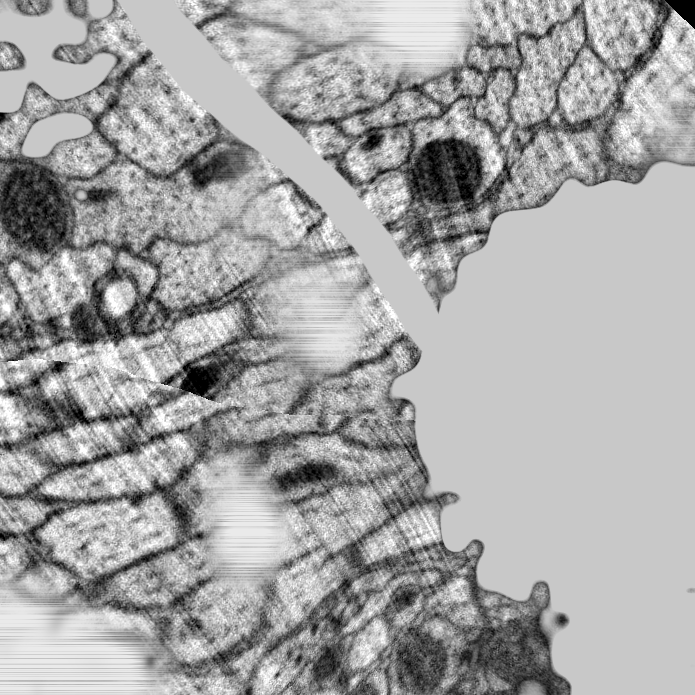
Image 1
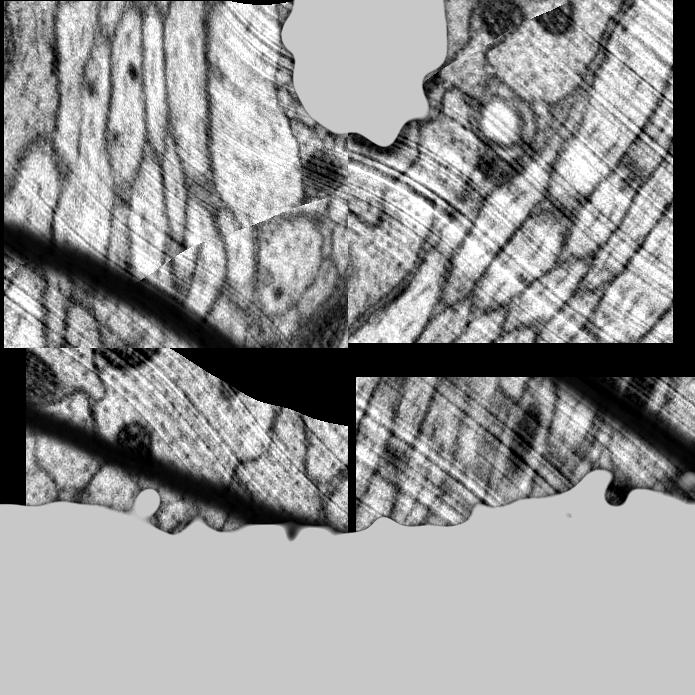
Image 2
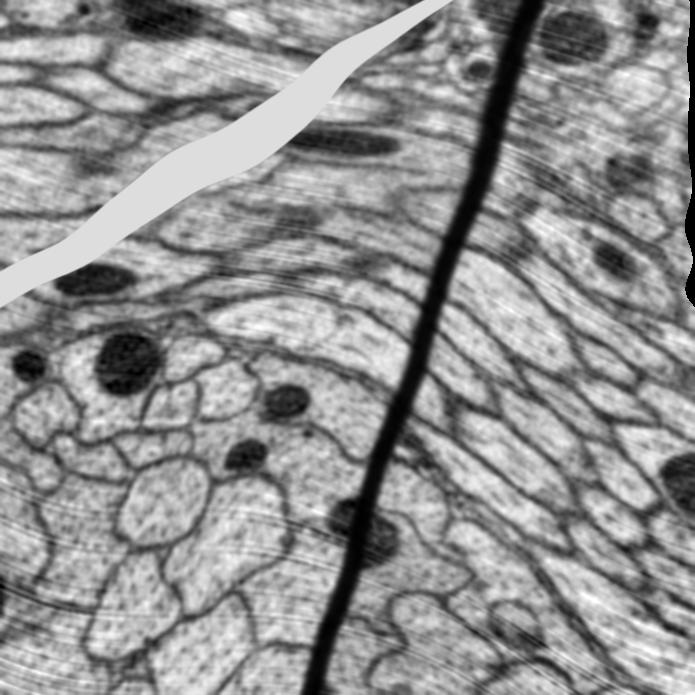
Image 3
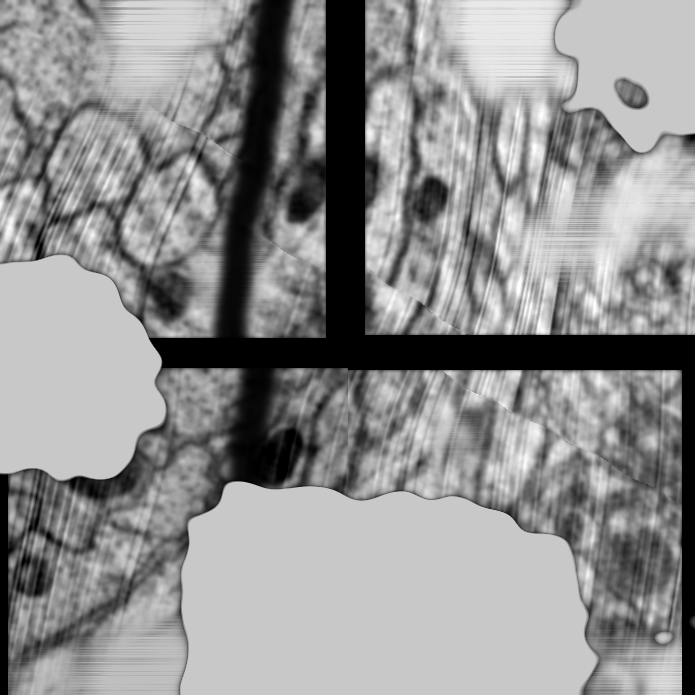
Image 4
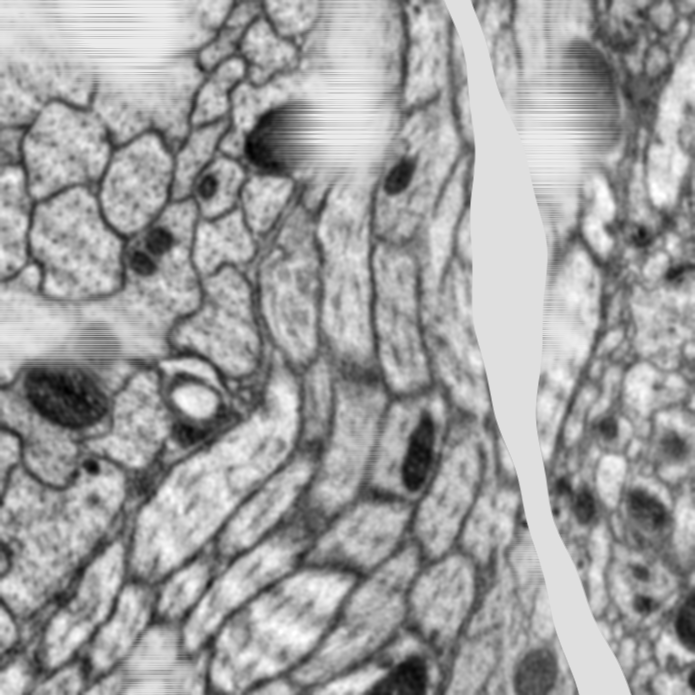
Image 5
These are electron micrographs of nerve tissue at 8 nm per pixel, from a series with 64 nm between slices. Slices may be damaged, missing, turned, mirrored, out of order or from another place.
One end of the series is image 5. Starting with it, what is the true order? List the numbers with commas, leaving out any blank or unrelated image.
5, 1, 4, 3, 2

